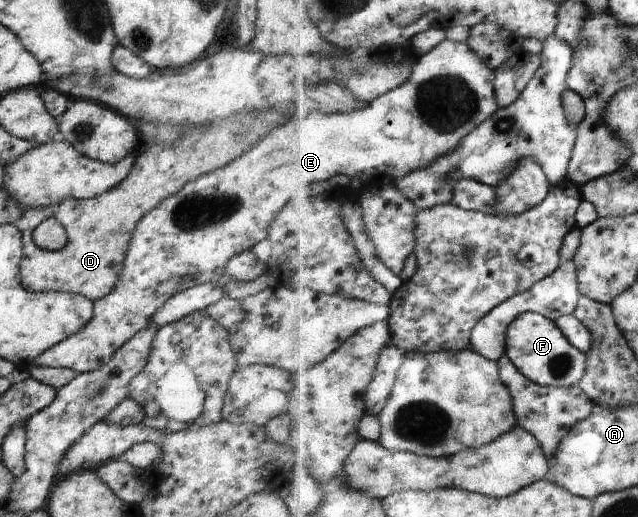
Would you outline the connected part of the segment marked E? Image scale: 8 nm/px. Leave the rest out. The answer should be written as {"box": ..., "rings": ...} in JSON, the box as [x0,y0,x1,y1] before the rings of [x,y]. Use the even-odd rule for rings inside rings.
{"box":[32,39,500,374],"rings":[[[447,39],[441,43],[439,47],[433,49],[430,53],[423,56],[417,56],[415,63],[415,71],[408,83],[405,83],[397,90],[391,91],[389,94],[383,95],[365,110],[358,110],[354,113],[343,114],[325,114],[321,111],[312,110],[305,112],[299,111],[294,114],[289,121],[283,125],[274,128],[260,143],[257,143],[250,151],[242,154],[241,157],[229,163],[227,167],[214,170],[213,172],[204,174],[202,177],[195,179],[193,182],[187,183],[176,195],[167,197],[162,200],[150,213],[147,213],[139,221],[139,224],[134,228],[129,248],[127,249],[125,260],[122,265],[121,278],[117,281],[113,291],[106,297],[96,300],[94,302],[94,315],[92,319],[83,327],[76,335],[65,339],[65,342],[59,343],[51,347],[48,351],[41,353],[37,359],[32,362],[33,366],[40,366],[45,368],[62,368],[72,370],[75,374],[85,374],[101,368],[103,365],[109,363],[113,355],[123,346],[131,337],[134,337],[139,331],[145,330],[145,327],[150,325],[152,316],[173,296],[181,291],[193,288],[194,286],[212,282],[219,283],[225,277],[224,271],[226,269],[229,259],[240,255],[245,251],[263,251],[268,237],[268,230],[270,224],[275,220],[279,211],[294,197],[311,197],[312,193],[323,189],[329,183],[331,177],[336,175],[346,174],[351,178],[355,176],[365,176],[367,179],[375,179],[378,176],[386,176],[393,179],[396,183],[397,179],[405,178],[407,175],[413,174],[413,171],[418,171],[422,168],[432,166],[440,158],[446,154],[456,150],[464,139],[467,138],[473,131],[477,130],[483,123],[486,123],[490,118],[493,118],[497,111],[500,111],[500,104],[497,102],[496,95],[496,71],[493,70],[487,63],[481,60],[481,57],[464,42],[455,42]]]}

